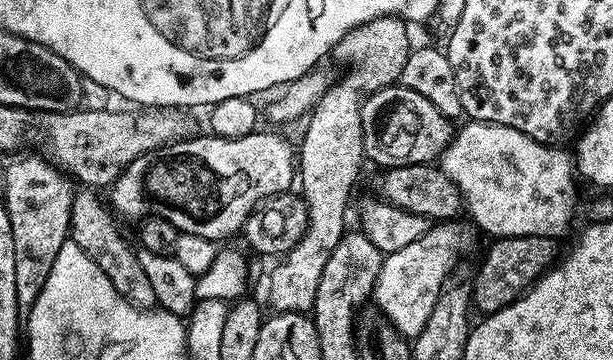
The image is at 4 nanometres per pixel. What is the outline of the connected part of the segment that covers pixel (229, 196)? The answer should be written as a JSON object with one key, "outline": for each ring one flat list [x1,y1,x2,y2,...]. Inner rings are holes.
{"outline":[[255,130,247,136,237,136,235,140,227,136,213,134,195,134,188,140,181,140,155,152,144,154,133,160,114,180,109,189,108,204,119,217,127,216,133,222,141,222,148,216,159,216,172,226,179,234,200,234,215,242,226,242,229,236,243,231,246,219,254,213,255,208,280,192,289,192,296,184,296,148,282,136,274,132]]}

